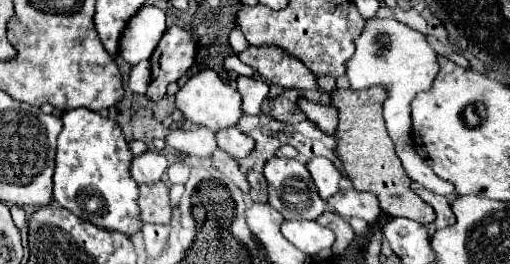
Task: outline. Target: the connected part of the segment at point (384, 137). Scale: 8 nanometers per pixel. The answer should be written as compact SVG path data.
M373 86L367 90L333 90L329 94L331 106L339 112L339 124L335 130L335 156L343 162L343 168L353 182L353 188L359 192L371 192L377 196L383 212L391 216L403 216L417 220L421 224L429 224L435 220L435 210L423 202L411 188L411 178L401 166L401 160L395 152L395 144L389 138L383 122L383 102L387 98L387 90L381 86Z

